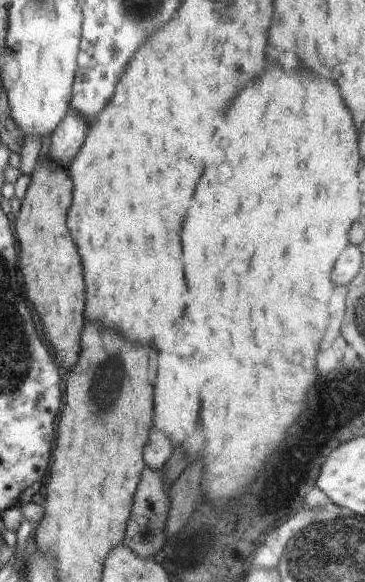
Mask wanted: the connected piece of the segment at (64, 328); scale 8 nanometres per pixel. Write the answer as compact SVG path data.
M48 158L40 160L31 173L32 180L22 208L16 218L18 266L24 292L42 319L42 334L54 348L68 372L80 358L81 332L84 318L84 274L80 254L66 226L67 212L72 204L72 180L67 170L54 166Z

